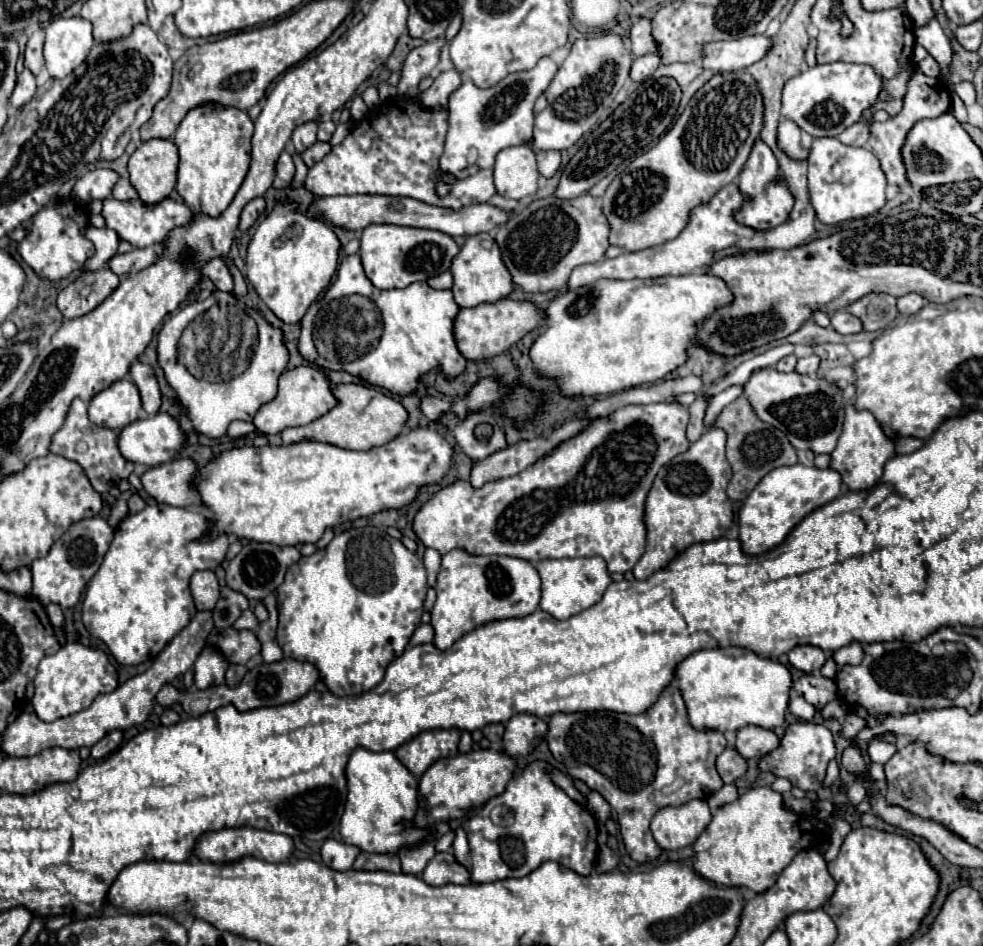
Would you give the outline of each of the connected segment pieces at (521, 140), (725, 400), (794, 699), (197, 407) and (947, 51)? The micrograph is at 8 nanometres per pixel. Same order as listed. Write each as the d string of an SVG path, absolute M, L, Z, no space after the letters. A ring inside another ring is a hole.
M542 58L534 68L508 74L504 80L490 88L478 88L470 80L462 82L460 88L450 96L450 128L444 154L440 158L440 170L450 172L456 178L460 178L460 174L474 174L476 168L492 168L500 150L530 144L534 126L534 102L540 94L546 92L556 72L558 64L554 64L550 58ZM472 150L476 152L476 160L470 164L468 156Z
M730 386L726 388L724 392L712 396L708 400L708 406L706 406L706 414L704 414L704 428L710 428L716 420L716 416L724 410L724 406L728 406L732 400L736 400L738 396L742 394L742 386Z
M790 692L790 712L798 718L798 720L804 720L804 722L810 722L814 720L814 712L816 708L812 704L808 704L802 696L798 696L796 692Z
M212 292L210 298L205 300L195 300L182 306L180 310L176 310L160 328L158 332L158 364L164 370L164 376L170 384L170 388L176 392L178 400L182 406L186 406L188 412L182 412L178 422L180 428L188 434L188 432L196 432L208 438L220 438L226 434L226 428L232 420L246 420L250 422L256 412L260 410L260 406L268 404L274 400L276 396L276 382L280 378L280 374L284 372L286 364L288 364L288 350L284 346L284 336L282 330L272 326L270 322L266 322L256 310L252 310L252 318L256 320L258 328L260 328L260 342L256 348L256 356L252 358L252 364L248 366L248 372L242 372L240 376L228 380L228 384L208 384L206 380L198 380L194 378L186 366L178 364L178 340L180 340L180 332L184 332L184 328L194 320L198 315L208 310L214 304L218 304L220 292Z
M932 18L926 26L916 28L914 34L916 34L916 42L922 44L928 50L928 54L934 56L934 60L942 66L942 74L946 78L948 66L950 66L950 60L952 60L952 48L950 48L950 40L946 38L938 20Z

